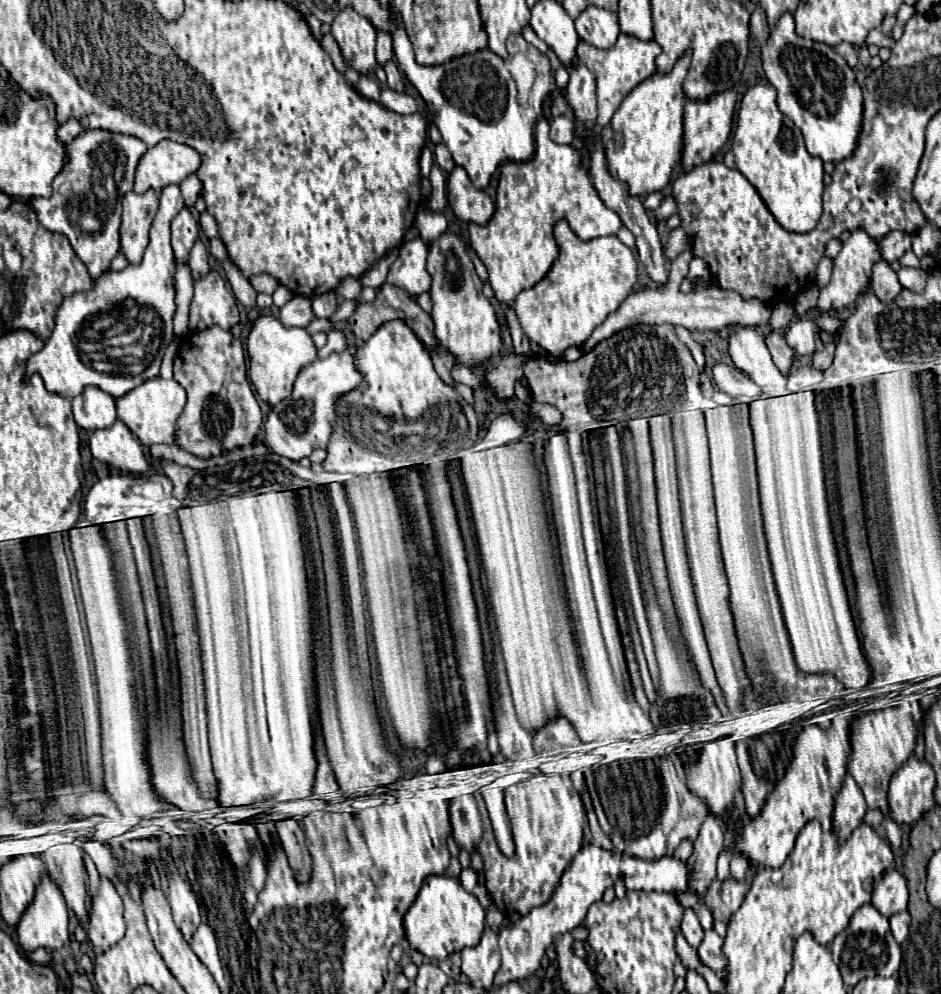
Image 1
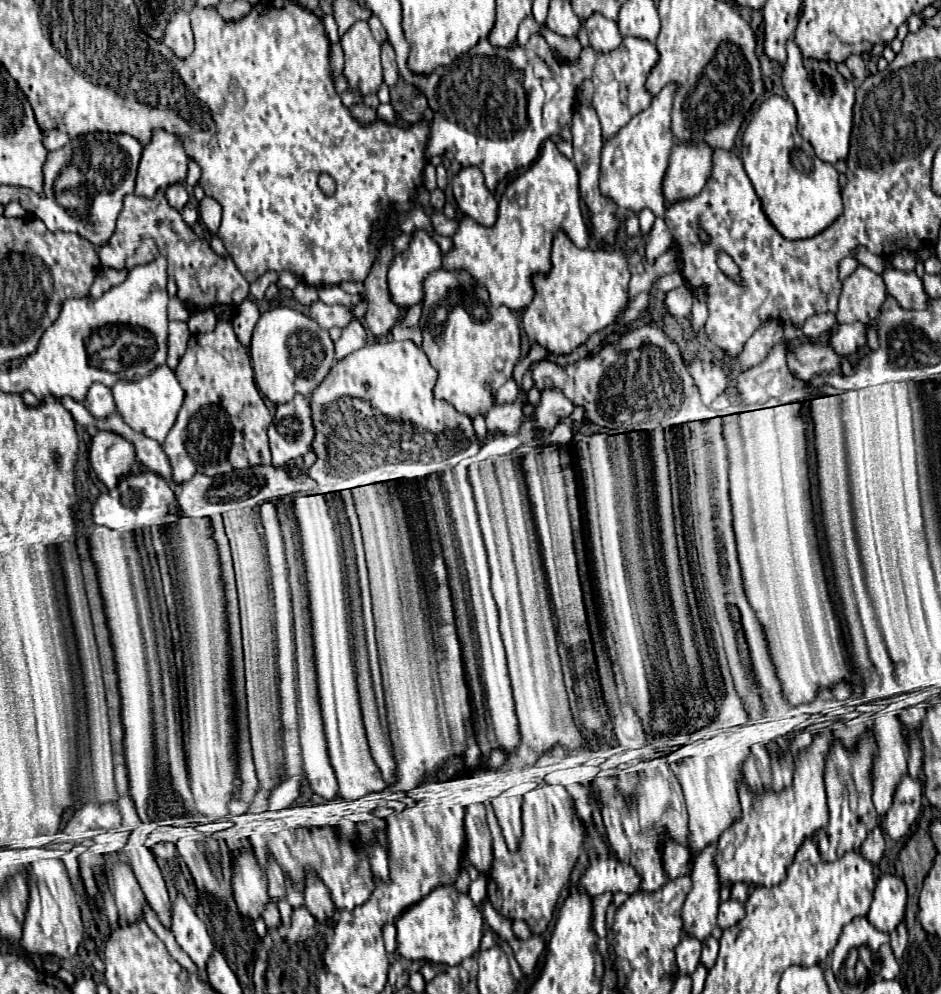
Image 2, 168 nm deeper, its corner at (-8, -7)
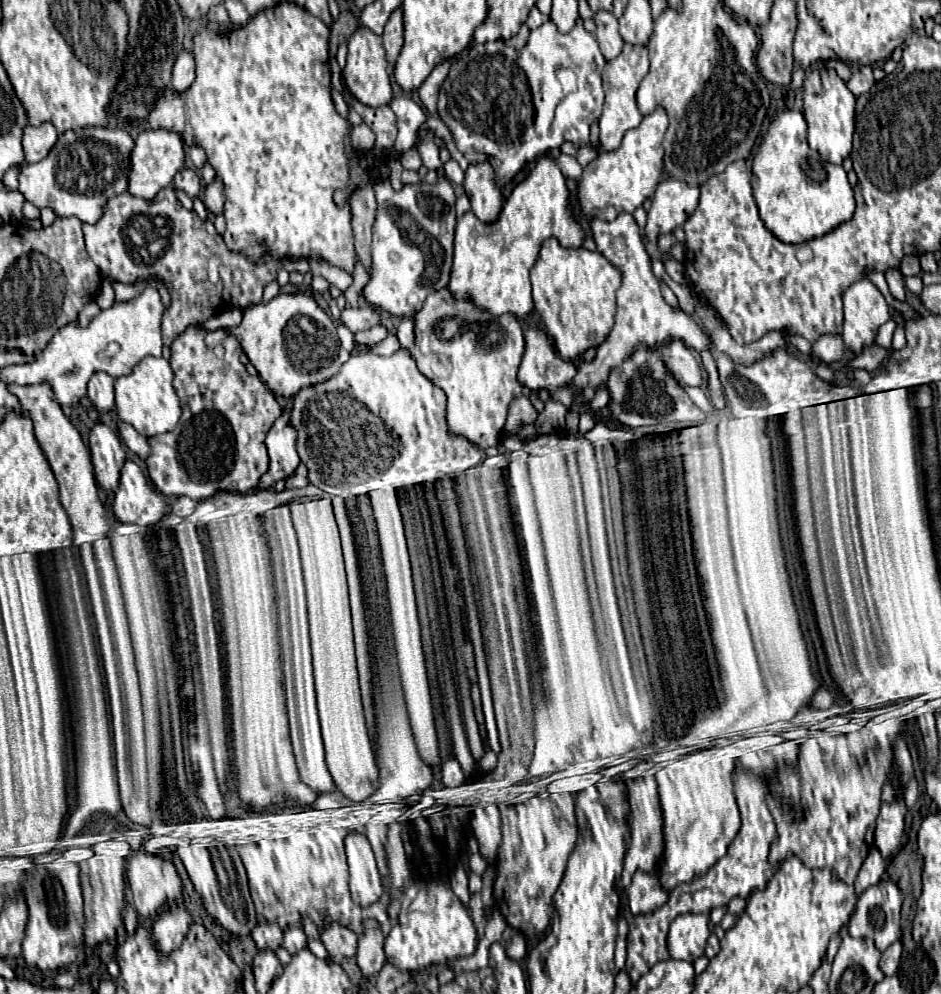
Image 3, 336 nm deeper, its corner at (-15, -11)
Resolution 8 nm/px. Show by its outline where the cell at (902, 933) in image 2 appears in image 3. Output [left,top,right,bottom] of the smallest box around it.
[879,939,903,975]

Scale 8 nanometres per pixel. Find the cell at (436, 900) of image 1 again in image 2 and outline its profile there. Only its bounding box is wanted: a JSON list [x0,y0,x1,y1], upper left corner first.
[396,885,482,965]

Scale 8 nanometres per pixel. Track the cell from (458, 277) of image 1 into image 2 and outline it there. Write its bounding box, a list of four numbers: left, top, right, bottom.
[420,269,520,419]

